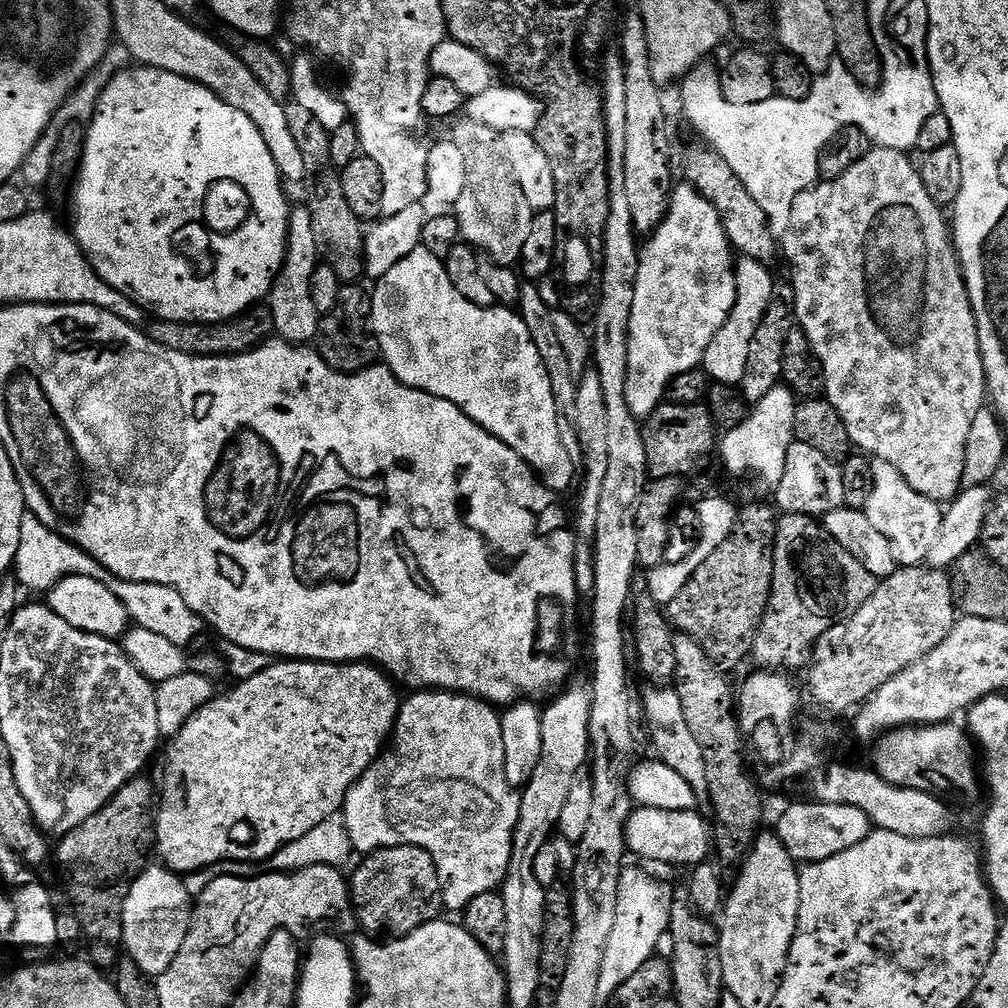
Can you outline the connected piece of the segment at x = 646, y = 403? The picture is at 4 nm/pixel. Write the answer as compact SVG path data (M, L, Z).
M684 182L681 185L681 188L680 185L673 187L666 218L645 239L648 241L643 241L640 249L634 310L630 310L630 354L626 382L626 406L630 406L632 415L637 418L647 418L660 407L674 378L695 372L703 365L705 350L730 318L736 301L736 274L732 260L734 249L718 210L691 184Z

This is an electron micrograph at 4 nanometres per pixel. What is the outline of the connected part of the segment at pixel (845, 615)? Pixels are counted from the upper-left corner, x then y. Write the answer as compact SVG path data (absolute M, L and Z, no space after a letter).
M784 514L779 517L776 526L776 535L772 546L772 565L774 566L774 574L772 575L772 596L768 600L768 610L764 613L764 621L760 624L760 629L756 632L756 641L752 644L750 653L751 659L757 660L761 664L761 669L764 670L788 670L784 668L800 668L805 667L804 655L813 651L814 645L823 640L828 632L837 626L843 625L845 622L852 619L853 614L859 610L862 605L867 602L872 595L875 594L878 581L876 577L870 574L870 570L866 570L866 566L862 566L862 562L858 562L856 558L851 556L842 546L838 546L836 541L829 538L822 531L821 525L816 524L811 515L808 514Z

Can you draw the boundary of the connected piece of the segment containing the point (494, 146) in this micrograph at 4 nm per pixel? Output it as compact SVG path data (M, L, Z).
M465 119L463 123L450 133L452 143L458 146L458 150L462 150L462 159L466 165L466 187L462 190L462 198L458 198L454 206L454 215L460 227L463 243L471 246L477 253L483 254L499 268L515 269L520 262L522 246L526 246L526 238L530 234L534 215L532 207L530 202L526 202L526 194L522 194L510 170L510 162L500 141L500 133L490 130L490 126L482 126L470 119Z

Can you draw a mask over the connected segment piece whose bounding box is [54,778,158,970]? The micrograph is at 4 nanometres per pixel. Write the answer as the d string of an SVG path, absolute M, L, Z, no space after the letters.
M144 779L131 780L101 812L59 837L60 845L54 848L54 860L60 863L68 887L71 911L80 923L81 933L92 943L87 959L101 970L115 969L121 959L124 900L132 883L149 867L148 855L151 857L154 852L154 805L158 788L153 781L151 784Z

